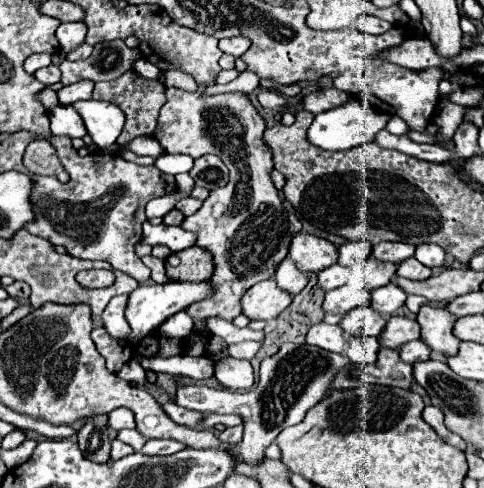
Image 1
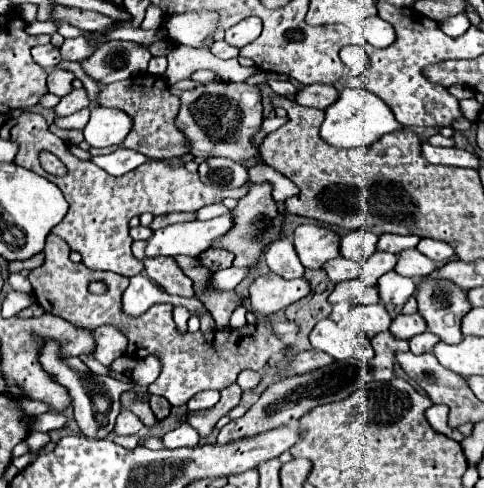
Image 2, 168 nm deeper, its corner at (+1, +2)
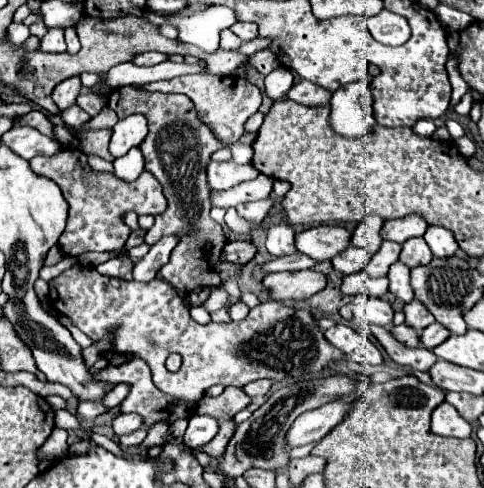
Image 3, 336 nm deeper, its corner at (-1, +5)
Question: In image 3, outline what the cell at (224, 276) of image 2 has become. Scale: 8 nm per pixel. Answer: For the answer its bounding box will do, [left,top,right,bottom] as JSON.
[260,253,316,273]

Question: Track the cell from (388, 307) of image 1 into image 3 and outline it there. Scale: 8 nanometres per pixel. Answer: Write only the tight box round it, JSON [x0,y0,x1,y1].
[388,261,414,303]

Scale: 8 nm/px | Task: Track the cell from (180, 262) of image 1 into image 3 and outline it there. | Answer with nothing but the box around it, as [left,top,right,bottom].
[220,241,256,263]

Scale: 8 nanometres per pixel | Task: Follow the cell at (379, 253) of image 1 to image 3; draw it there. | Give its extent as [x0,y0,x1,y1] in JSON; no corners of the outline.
[380,215,428,243]

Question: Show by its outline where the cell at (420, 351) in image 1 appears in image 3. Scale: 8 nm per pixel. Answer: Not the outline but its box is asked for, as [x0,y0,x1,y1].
[420,323,450,349]

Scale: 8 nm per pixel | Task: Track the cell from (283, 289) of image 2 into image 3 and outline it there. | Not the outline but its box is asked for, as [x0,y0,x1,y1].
[262,269,326,301]

